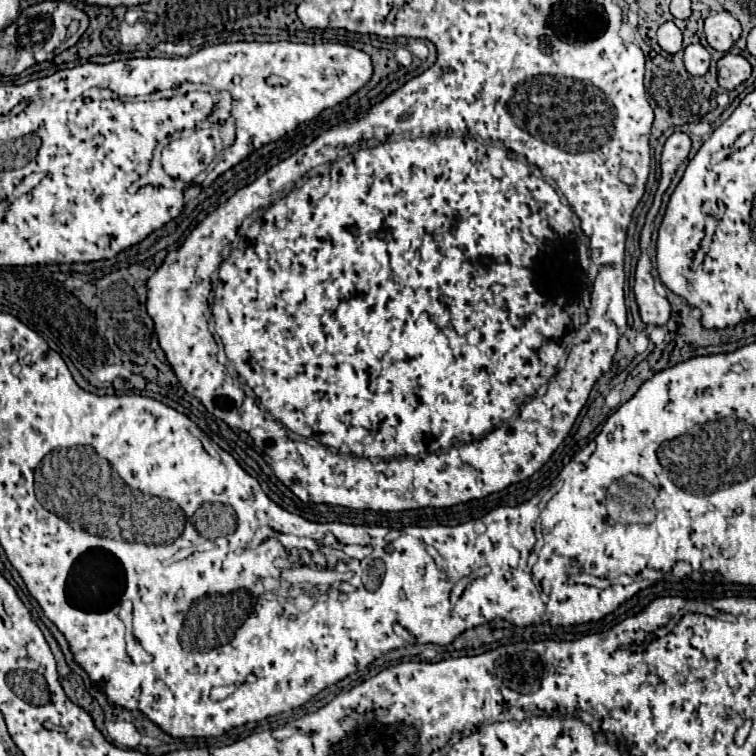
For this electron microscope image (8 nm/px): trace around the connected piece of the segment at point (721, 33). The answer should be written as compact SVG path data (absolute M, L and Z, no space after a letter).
M724 10L724 12L714 12L706 18L704 32L706 32L708 44L714 50L726 54L738 42L740 34L742 34L742 26L732 14L728 14Z

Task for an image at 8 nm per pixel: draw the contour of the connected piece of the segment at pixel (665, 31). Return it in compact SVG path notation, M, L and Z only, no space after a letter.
M664 22L658 28L658 46L668 54L676 54L682 50L682 32L674 22Z

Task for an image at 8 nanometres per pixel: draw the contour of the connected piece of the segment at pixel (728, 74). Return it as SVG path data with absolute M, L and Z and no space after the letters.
M726 54L720 62L718 62L718 74L720 74L720 80L718 84L724 88L724 90L734 90L738 88L740 84L744 84L750 74L752 74L752 68L750 68L750 62L744 58L744 56L734 56L734 54Z

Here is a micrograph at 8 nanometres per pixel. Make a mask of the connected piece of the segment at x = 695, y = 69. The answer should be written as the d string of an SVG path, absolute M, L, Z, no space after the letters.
M690 44L684 48L684 66L692 76L704 76L710 68L710 54L702 44Z

